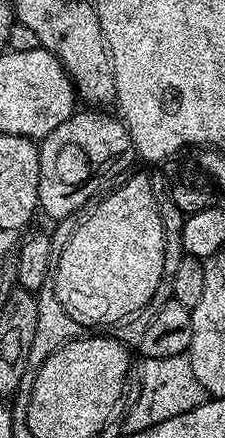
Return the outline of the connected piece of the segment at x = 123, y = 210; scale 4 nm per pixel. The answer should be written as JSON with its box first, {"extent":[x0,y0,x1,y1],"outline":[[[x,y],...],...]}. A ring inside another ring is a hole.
{"extent":[51,174,165,328],"outline":[[[145,174],[128,175],[119,188],[114,187],[76,229],[68,235],[67,244],[58,253],[51,278],[55,297],[62,309],[81,328],[115,324],[139,311],[153,300],[162,280],[165,232],[159,212],[159,200]]]}

